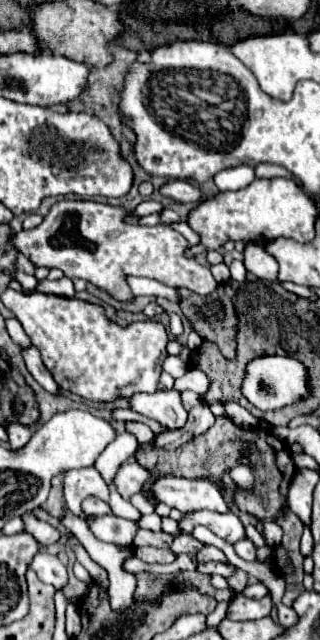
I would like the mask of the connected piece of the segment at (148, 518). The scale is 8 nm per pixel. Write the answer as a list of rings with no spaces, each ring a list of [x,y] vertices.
[[[153,513],[153,515],[141,515],[137,523],[139,523],[139,527],[141,527],[141,529],[159,531],[159,529],[161,529],[161,519],[159,519],[159,523],[157,523],[157,519],[159,519],[159,515],[157,515],[157,513]]]

